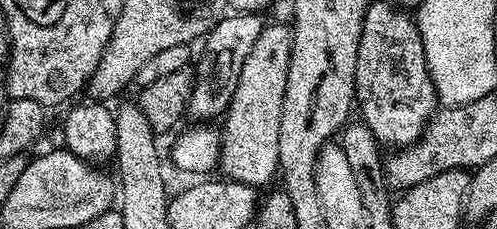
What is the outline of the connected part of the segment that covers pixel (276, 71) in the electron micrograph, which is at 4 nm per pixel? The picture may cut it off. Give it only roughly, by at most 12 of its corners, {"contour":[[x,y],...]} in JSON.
{"contour":[[268,23],[222,117],[218,171],[262,189],[277,134],[291,28]]}

